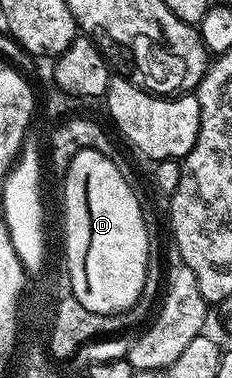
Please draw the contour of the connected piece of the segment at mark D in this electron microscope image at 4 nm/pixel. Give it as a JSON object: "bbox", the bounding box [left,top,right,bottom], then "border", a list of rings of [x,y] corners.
{"bbox":[63,152,152,314],"border":[[[77,152],[69,164],[63,182],[63,230],[67,233],[67,259],[65,265],[71,277],[71,293],[85,304],[89,312],[120,314],[144,297],[143,285],[147,279],[147,264],[152,257],[151,238],[147,235],[147,222],[143,219],[143,206],[119,171],[120,163],[107,159],[101,152]]]}

